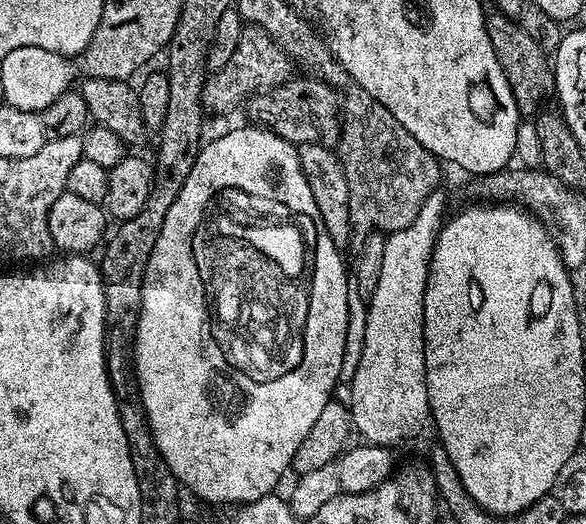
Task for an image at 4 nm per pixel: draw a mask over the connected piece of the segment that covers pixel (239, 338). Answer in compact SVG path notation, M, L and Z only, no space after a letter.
M253 127L253 128L254 128L254 129L234 129L234 130L232 130L232 131L231 131L231 133L226 133L226 134L224 134L224 135L223 135L223 137L218 137L218 138L216 138L216 139L215 139L215 141L210 141L210 140L207 140L207 141L206 141L206 142L205 142L205 144L203 144L203 146L202 146L202 148L201 148L201 149L199 149L199 151L198 151L198 158L197 158L197 159L196 159L196 163L195 163L195 164L194 164L194 166L193 166L193 167L192 167L192 171L191 171L191 172L190 172L190 173L189 173L189 174L188 174L188 176L186 176L186 182L185 182L185 183L184 183L184 187L183 187L183 188L182 188L182 190L181 190L181 191L180 191L180 195L179 195L179 196L178 196L178 198L177 198L177 199L176 199L176 203L172 203L172 207L168 207L168 215L167 215L167 216L166 216L166 218L165 218L165 219L164 219L164 227L160 227L160 239L156 239L156 243L155 243L155 244L154 244L154 246L153 246L153 247L152 247L152 255L151 255L151 256L150 256L150 258L149 258L149 259L148 259L148 267L147 267L147 268L146 268L146 274L145 274L145 275L144 275L144 287L143 287L143 288L142 288L142 302L141 302L141 303L140 303L140 315L139 315L139 316L138 316L138 328L137 328L137 330L136 330L136 340L135 340L135 343L134 343L134 375L135 375L135 377L137 377L137 378L138 378L138 395L139 395L139 397L141 397L141 399L142 399L142 406L143 406L143 407L144 407L144 411L145 411L145 412L146 412L146 418L147 418L147 419L148 419L148 423L149 423L149 424L150 424L150 433L151 433L151 434L152 434L152 435L153 435L153 437L154 437L154 446L155 446L155 447L157 447L157 448L158 448L158 453L159 453L159 455L161 455L161 457L162 457L162 458L163 458L163 459L164 459L164 463L168 463L168 467L169 467L169 468L170 468L170 470L171 470L171 471L172 471L172 475L173 475L173 476L174 476L174 478L175 478L175 479L176 479L176 480L178 480L178 484L179 484L179 486L182 486L182 487L185 487L185 488L186 488L186 485L187 485L187 487L188 487L188 488L190 488L190 489L191 489L191 491L192 491L192 492L194 492L194 493L195 493L195 495L196 495L196 496L198 496L198 497L199 497L199 499L200 499L200 500L202 500L202 501L211 501L211 503L212 503L212 504L214 504L214 505L234 505L234 506L233 506L233 507L241 507L241 506L244 506L244 505L247 505L247 503L248 503L248 502L250 502L250 501L255 501L255 500L256 500L256 499L260 499L260 498L261 498L261 497L269 497L269 496L271 496L271 494L273 494L273 493L274 493L274 492L275 492L275 490L277 490L277 489L274 489L274 488L276 488L276 487L277 487L277 485L278 485L278 484L280 484L280 483L281 483L281 481L282 481L282 476L284 476L284 475L285 475L285 473L288 473L288 470L289 470L289 469L290 469L290 464L291 464L291 463L292 463L292 459L293 459L293 458L294 458L294 456L295 456L295 455L296 455L296 450L298 450L298 448L299 448L299 447L300 447L300 443L304 443L304 435L308 435L308 431L312 431L312 423L316 423L316 418L317 418L317 417L319 417L319 415L320 415L320 411L324 411L324 407L325 407L325 406L326 406L326 404L328 404L328 403L329 403L329 401L330 401L330 400L332 400L332 398L333 398L333 397L334 397L334 396L335 396L335 393L334 393L334 388L336 388L336 387L337 387L337 385L338 385L338 376L340 376L340 375L341 375L341 373L342 373L342 364L344 364L344 363L345 363L345 361L346 361L346 336L348 336L348 335L349 335L349 333L350 333L350 293L351 293L351 297L352 297L352 285L351 285L351 282L350 282L350 281L349 281L349 280L348 280L348 265L347 265L347 262L346 262L346 265L345 265L345 263L344 263L344 262L342 262L342 257L341 257L341 255L340 255L340 254L338 254L338 249L339 249L339 246L338 246L338 245L337 245L337 244L336 244L336 243L335 243L335 241L334 241L334 240L332 240L332 239L331 239L331 238L330 238L330 236L329 236L329 235L328 235L328 231L327 231L327 230L326 230L326 228L325 228L325 227L324 227L324 219L323 219L323 218L322 218L322 216L321 216L321 215L320 215L320 207L316 207L316 199L312 199L312 187L308 187L308 179L304 179L304 171L303 171L303 170L302 170L302 168L301 168L301 167L300 167L300 159L299 159L299 158L298 158L298 149L297 149L297 148L295 148L295 146L293 146L293 145L291 145L291 144L290 144L290 142L288 142L288 141L285 141L285 139L284 139L284 138L282 138L282 137L277 137L277 135L275 135L275 134L274 134L274 133L271 133L271 132L270 132L270 130L269 130L269 129L263 129L263 128L261 128L261 127Z

